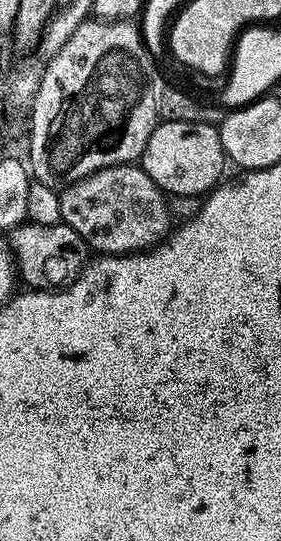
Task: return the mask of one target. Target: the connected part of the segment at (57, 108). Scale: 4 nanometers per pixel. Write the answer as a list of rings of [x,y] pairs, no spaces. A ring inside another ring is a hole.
[[[89,17],[85,19],[74,33],[70,33],[70,41],[62,45],[56,54],[47,60],[48,65],[40,71],[40,88],[37,89],[36,95],[32,98],[30,110],[32,110],[32,128],[28,131],[28,155],[26,154],[26,163],[30,168],[30,175],[33,180],[42,185],[50,185],[57,189],[69,187],[71,183],[76,183],[84,179],[87,175],[92,175],[95,171],[101,171],[107,167],[117,167],[123,163],[132,165],[139,160],[146,149],[146,141],[150,141],[150,133],[157,125],[160,119],[159,115],[159,98],[166,86],[165,80],[160,80],[160,71],[156,68],[157,60],[153,58],[148,51],[144,38],[141,35],[141,28],[135,22],[127,19],[97,19]]]

